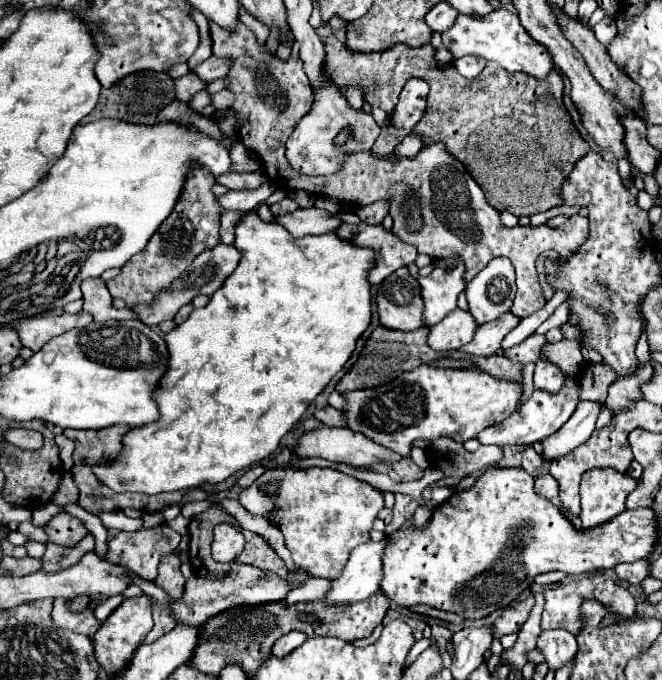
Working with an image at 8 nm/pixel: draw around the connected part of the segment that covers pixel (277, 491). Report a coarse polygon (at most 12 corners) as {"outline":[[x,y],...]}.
{"outline":[[268,469],[240,495],[294,563],[338,579],[384,493],[336,469]]}

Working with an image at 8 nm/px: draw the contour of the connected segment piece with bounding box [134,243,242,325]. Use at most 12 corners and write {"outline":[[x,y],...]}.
{"outline":[[234,245],[200,253],[188,273],[134,311],[146,325],[172,319],[198,295],[210,297],[240,261]]}

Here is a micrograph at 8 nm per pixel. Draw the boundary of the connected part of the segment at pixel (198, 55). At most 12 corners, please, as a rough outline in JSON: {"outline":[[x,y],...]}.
{"outline":[[192,9],[200,27],[200,47],[188,59],[196,69],[212,55],[210,21]]}

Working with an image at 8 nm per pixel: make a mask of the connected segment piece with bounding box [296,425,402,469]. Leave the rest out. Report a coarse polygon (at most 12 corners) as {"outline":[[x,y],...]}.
{"outline":[[350,429],[300,437],[300,457],[378,469],[402,461]]}

